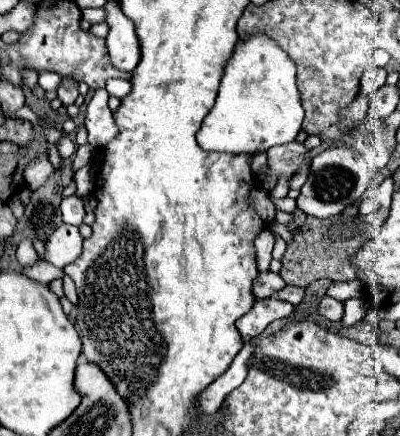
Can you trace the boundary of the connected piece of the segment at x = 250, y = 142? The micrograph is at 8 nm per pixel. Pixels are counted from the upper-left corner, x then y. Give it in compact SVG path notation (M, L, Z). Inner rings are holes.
M250 34L238 40L224 66L218 98L198 132L198 144L204 150L230 154L258 154L272 146L292 142L300 132L304 108L296 90L296 64L266 34Z

